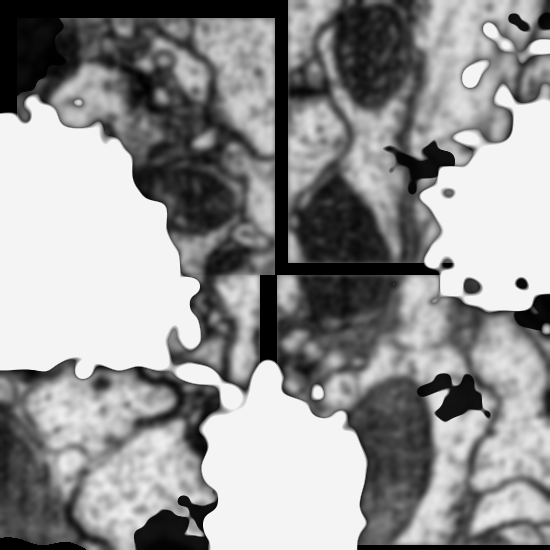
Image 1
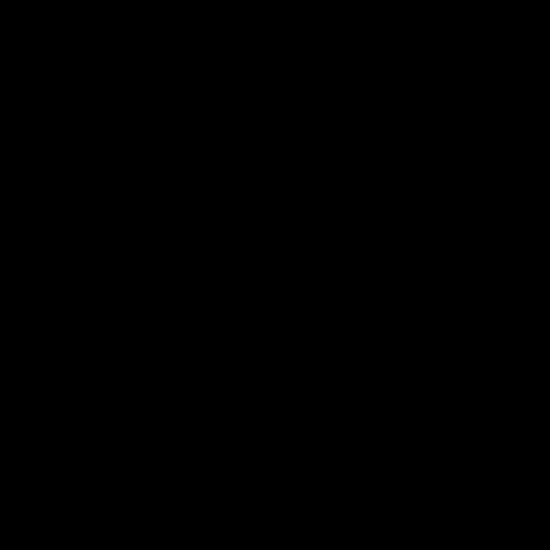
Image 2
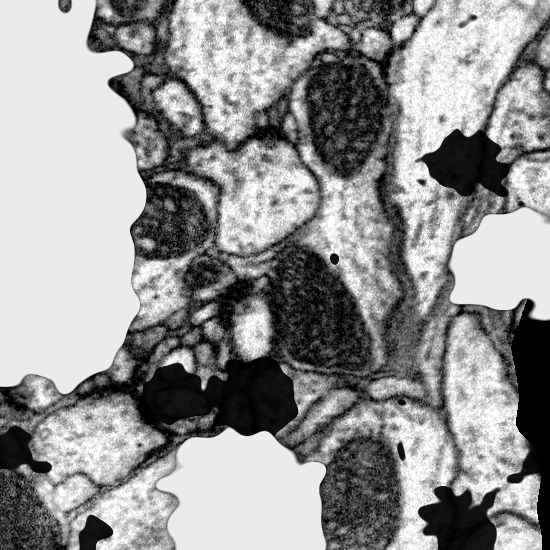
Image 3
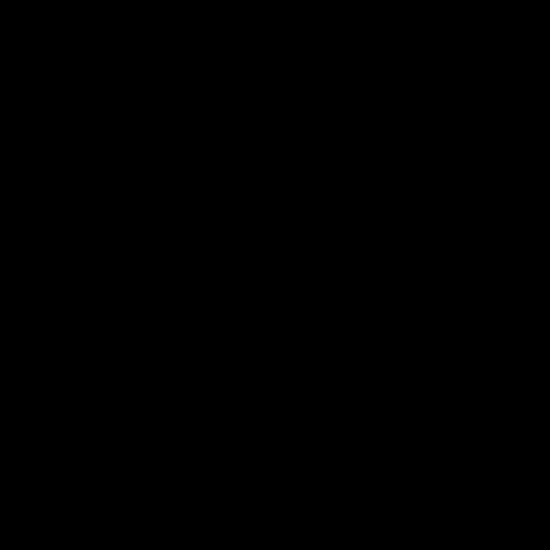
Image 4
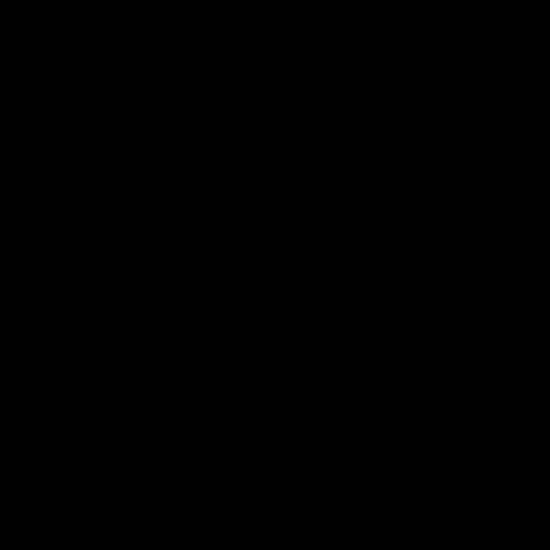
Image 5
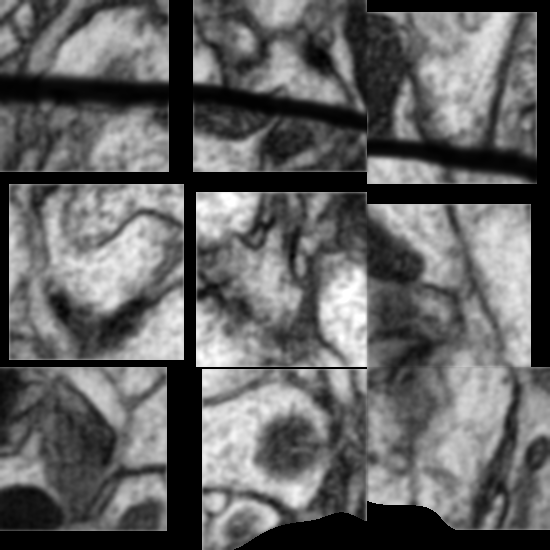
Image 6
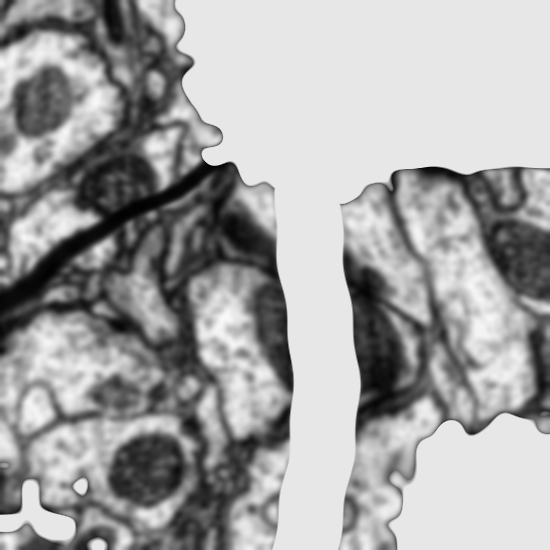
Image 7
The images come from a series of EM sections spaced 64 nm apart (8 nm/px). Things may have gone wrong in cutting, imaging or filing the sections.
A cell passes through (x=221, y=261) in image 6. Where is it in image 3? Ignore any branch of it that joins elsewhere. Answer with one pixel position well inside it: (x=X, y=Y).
(x=145, y=342)

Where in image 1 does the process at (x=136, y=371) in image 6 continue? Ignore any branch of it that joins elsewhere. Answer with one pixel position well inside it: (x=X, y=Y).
(x=71, y=463)

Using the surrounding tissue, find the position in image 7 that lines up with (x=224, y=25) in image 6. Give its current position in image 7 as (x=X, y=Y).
(x=131, y=65)

